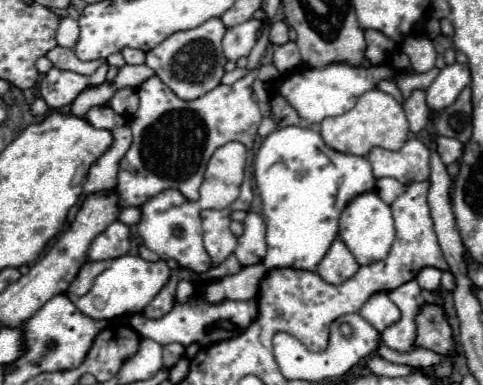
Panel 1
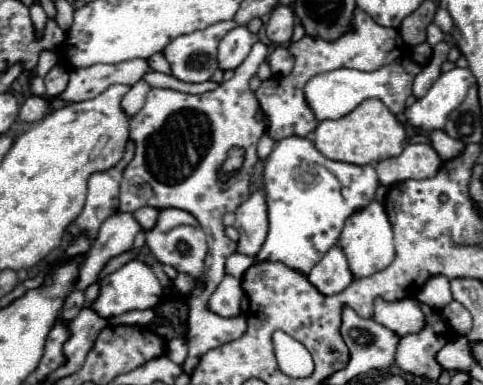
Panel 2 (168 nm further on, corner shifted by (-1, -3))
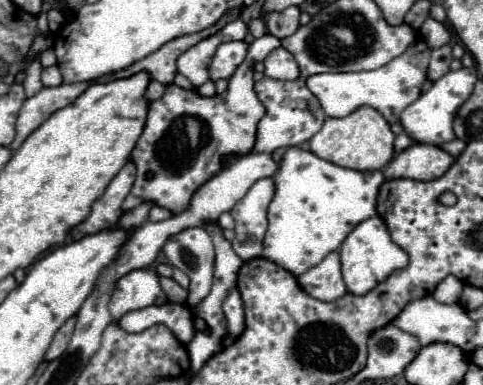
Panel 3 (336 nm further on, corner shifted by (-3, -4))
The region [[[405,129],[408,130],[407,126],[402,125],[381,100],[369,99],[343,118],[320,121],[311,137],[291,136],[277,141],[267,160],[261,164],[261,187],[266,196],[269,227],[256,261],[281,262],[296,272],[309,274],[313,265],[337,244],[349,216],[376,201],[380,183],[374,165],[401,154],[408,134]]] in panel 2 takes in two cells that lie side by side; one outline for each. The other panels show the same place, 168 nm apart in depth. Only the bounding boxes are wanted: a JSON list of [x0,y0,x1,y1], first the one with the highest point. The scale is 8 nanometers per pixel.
[[312,99,407,165],[256,137,380,275]]

